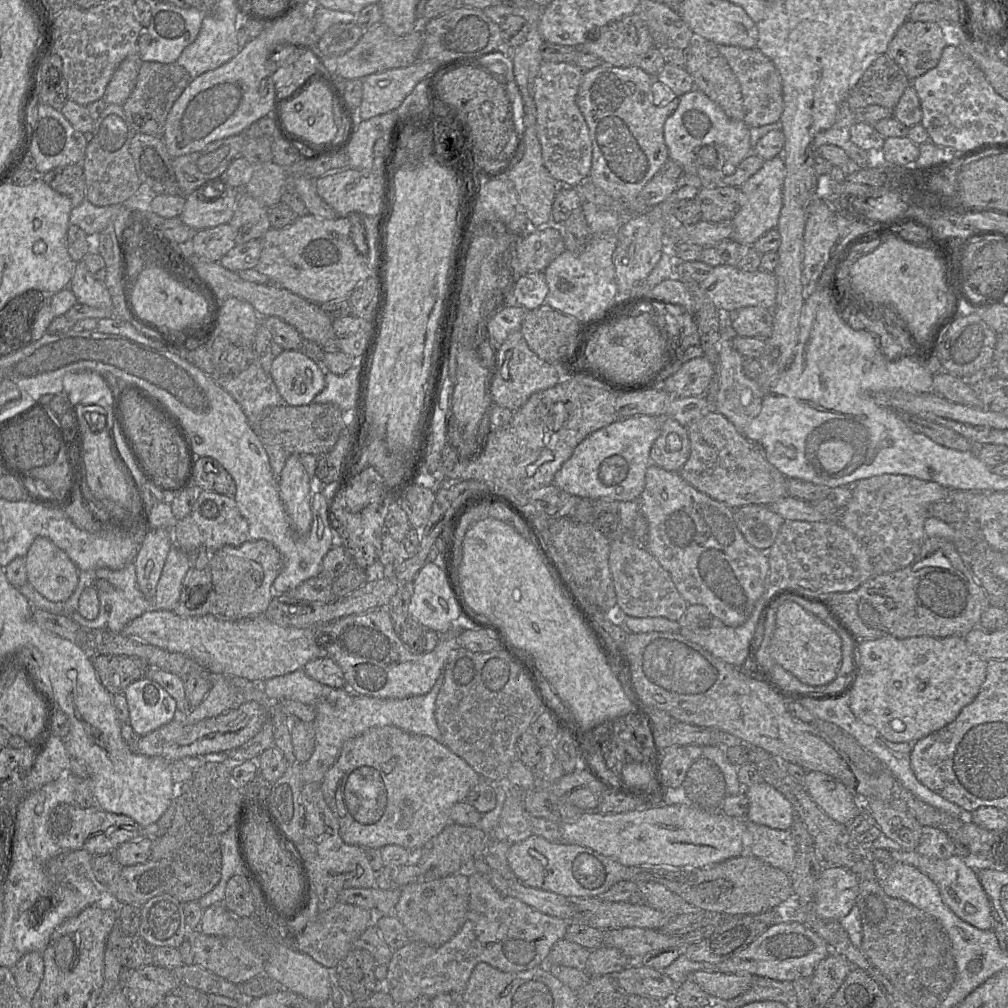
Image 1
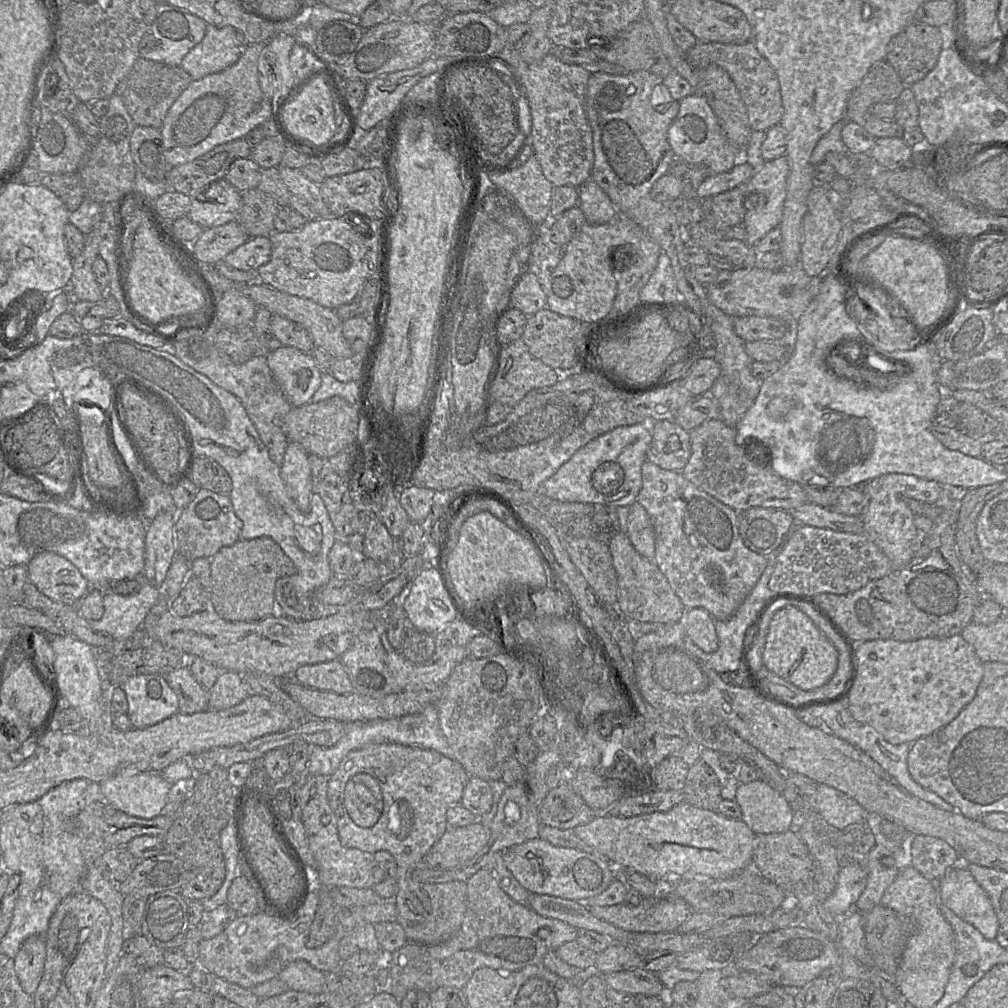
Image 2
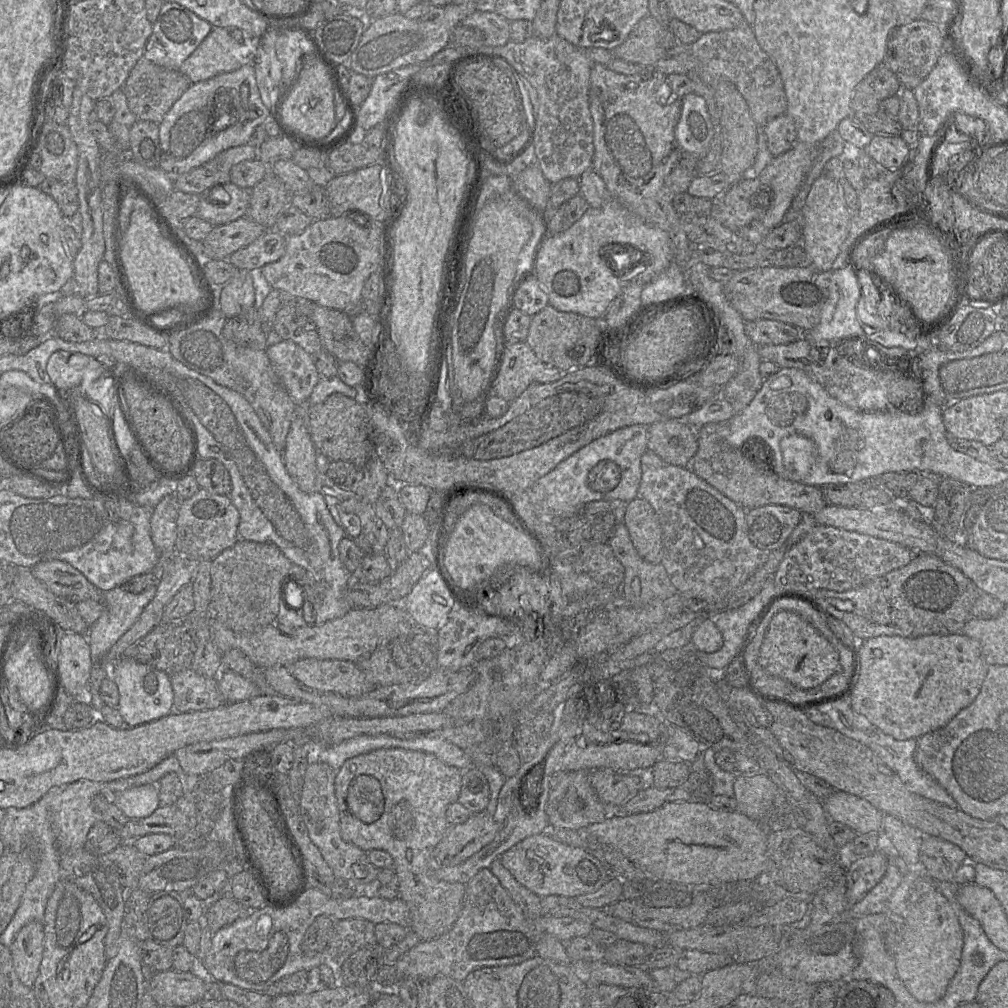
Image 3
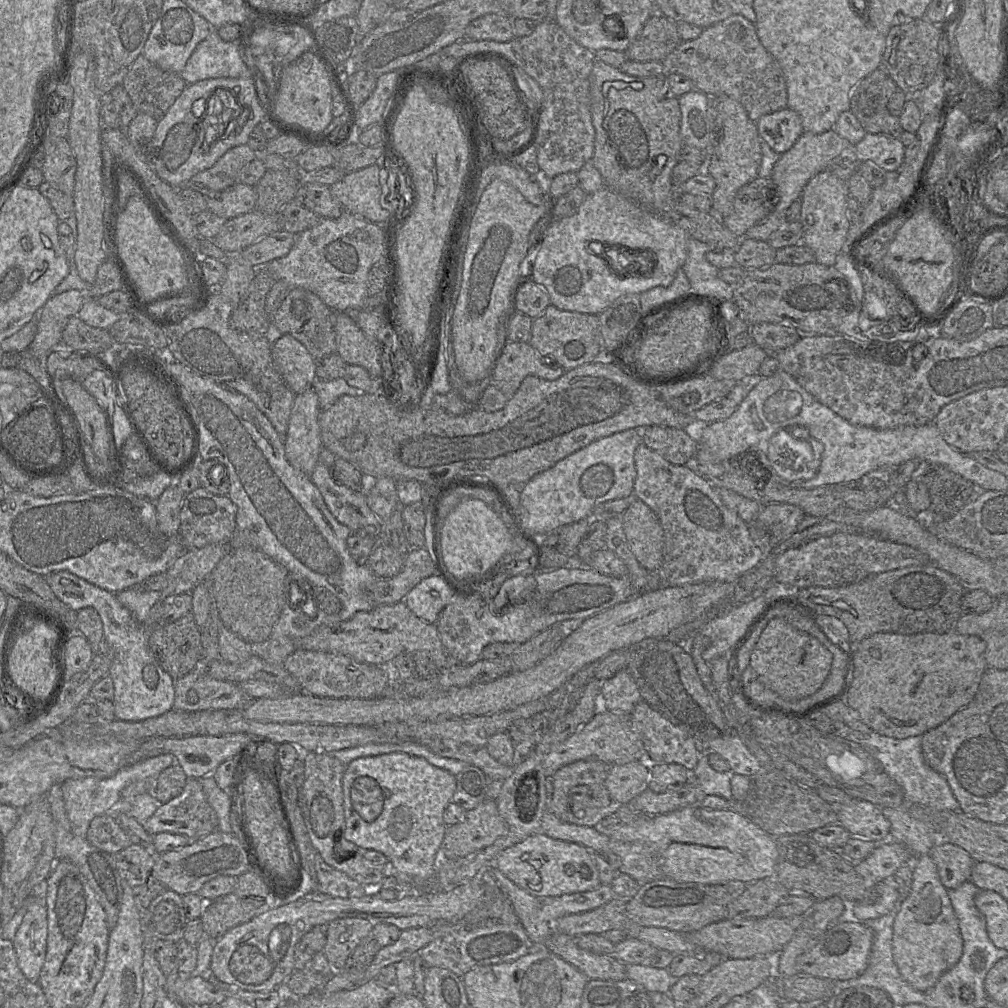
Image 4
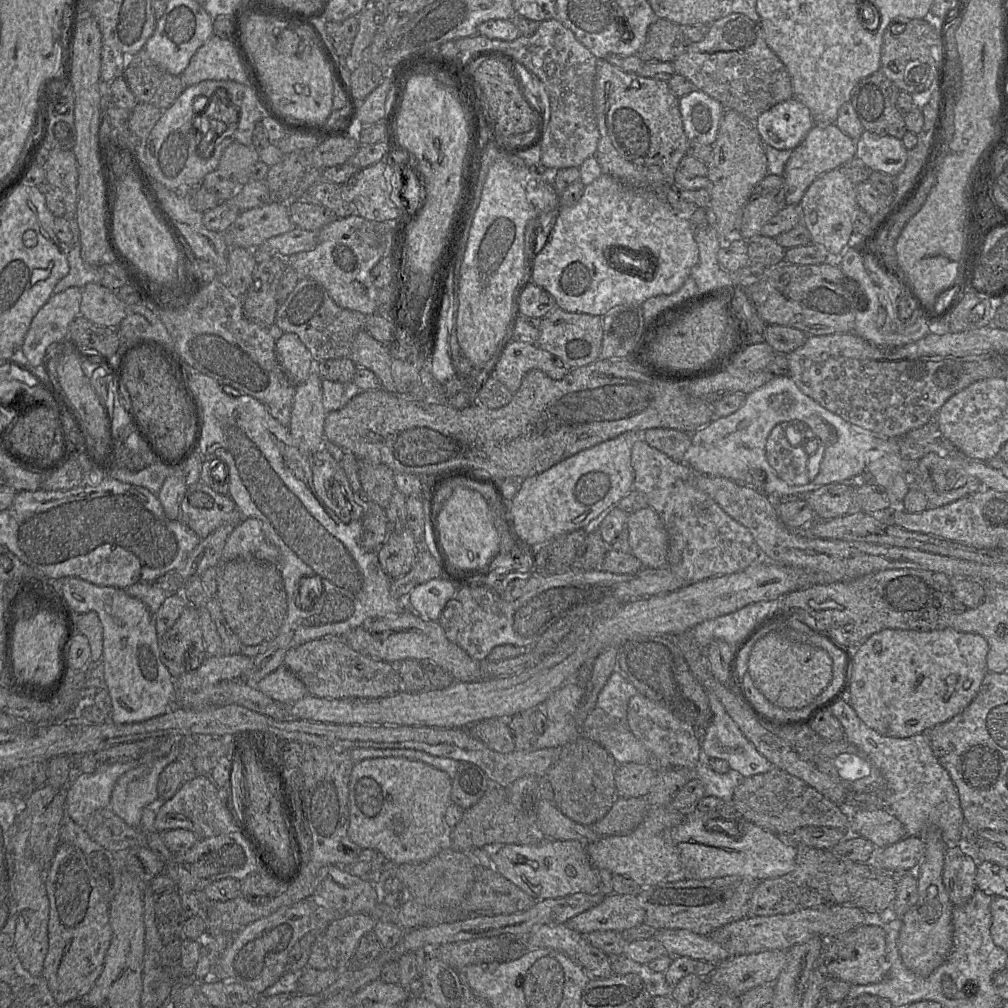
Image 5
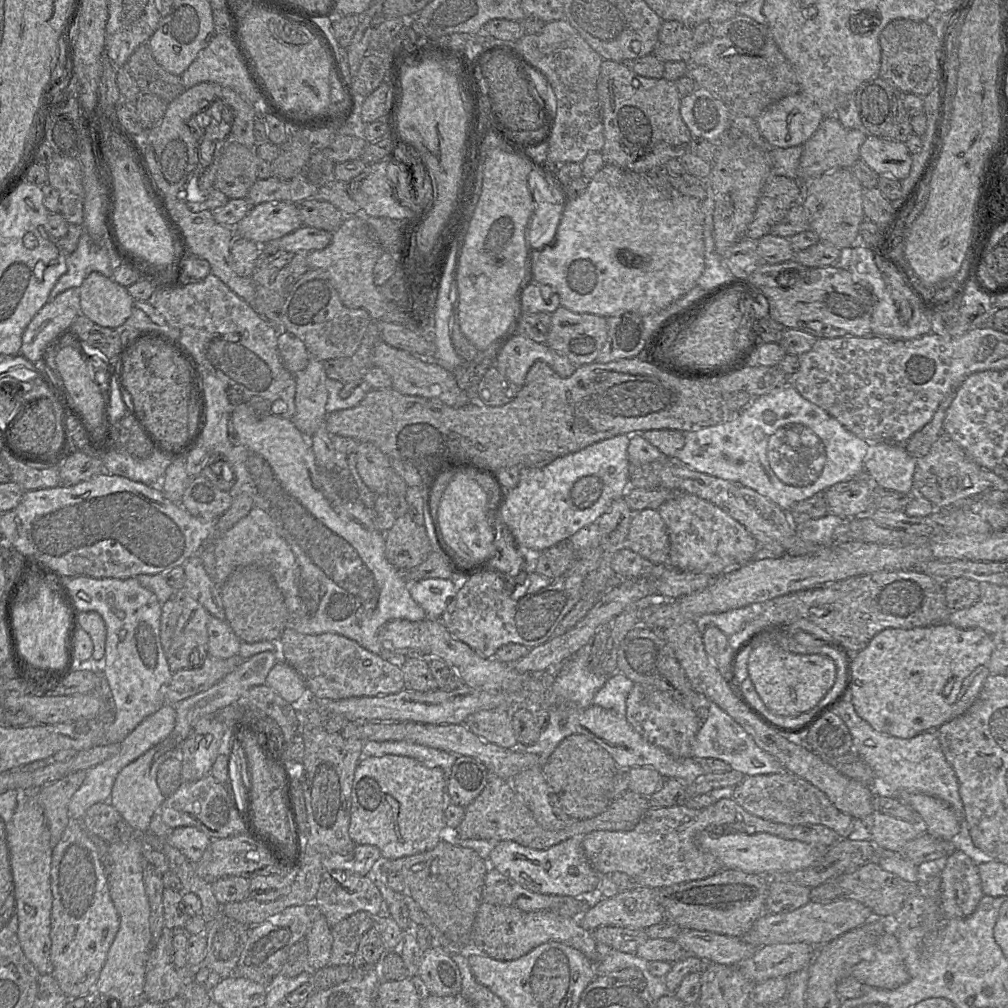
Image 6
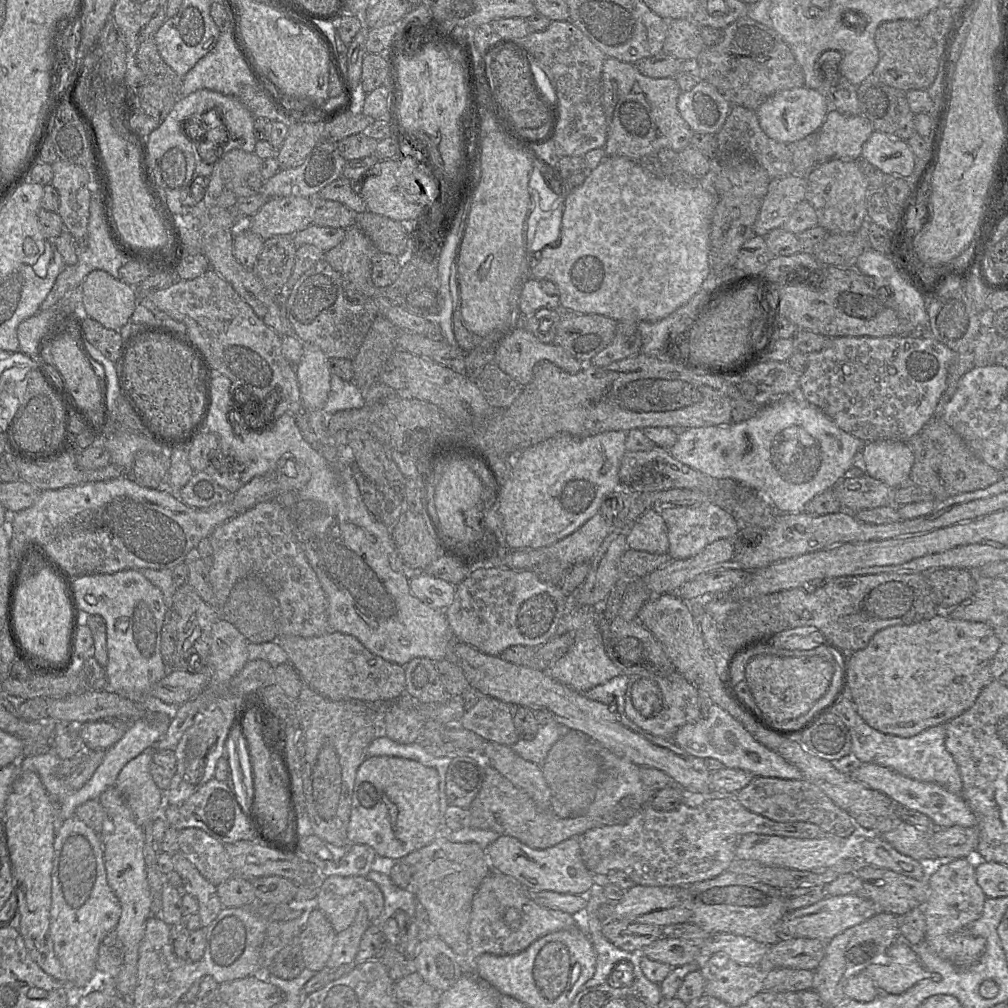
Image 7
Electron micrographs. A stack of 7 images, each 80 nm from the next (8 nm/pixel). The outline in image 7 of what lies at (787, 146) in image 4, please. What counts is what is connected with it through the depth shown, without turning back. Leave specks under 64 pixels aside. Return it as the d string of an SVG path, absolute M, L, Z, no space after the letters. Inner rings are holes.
M801 86L771 95L758 107L756 113L760 127L768 137L778 142L791 143L818 131L829 110L830 103L823 92Z

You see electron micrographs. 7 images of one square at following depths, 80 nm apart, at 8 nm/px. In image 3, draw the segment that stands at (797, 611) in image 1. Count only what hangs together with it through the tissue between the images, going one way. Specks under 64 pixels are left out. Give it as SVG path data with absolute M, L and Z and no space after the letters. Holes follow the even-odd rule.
M795 612L776 614L768 627L759 652L759 664L768 673L808 690L831 677L839 663L837 650L827 639Z

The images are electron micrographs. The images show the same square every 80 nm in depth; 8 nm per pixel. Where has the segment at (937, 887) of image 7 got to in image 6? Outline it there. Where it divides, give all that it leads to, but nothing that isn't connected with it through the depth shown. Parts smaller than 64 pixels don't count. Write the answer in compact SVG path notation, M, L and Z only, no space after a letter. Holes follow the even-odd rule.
M956 849L945 860L940 878L945 918L970 916L984 896L975 862L962 850Z

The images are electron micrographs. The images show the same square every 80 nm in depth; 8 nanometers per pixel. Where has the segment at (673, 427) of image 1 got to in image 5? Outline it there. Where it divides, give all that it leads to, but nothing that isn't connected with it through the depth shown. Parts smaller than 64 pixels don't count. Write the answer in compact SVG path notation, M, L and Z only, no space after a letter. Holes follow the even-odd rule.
M670 428L647 429L643 440L678 462L683 461L684 454L691 445L691 436L687 432Z

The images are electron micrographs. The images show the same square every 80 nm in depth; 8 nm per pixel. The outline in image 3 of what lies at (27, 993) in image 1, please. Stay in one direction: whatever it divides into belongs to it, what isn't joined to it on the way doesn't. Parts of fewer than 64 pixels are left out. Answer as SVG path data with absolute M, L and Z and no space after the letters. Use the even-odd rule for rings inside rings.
M30 922L17 934L10 946L13 968L19 980L32 988L38 976L42 960L44 926L42 922Z

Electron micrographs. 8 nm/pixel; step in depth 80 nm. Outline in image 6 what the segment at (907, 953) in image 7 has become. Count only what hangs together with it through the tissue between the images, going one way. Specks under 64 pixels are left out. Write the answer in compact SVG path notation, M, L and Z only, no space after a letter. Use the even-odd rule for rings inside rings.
M884 933L876 945L874 959L854 965L850 976L864 985L882 990L894 990L909 982L910 975L904 965L897 937Z

